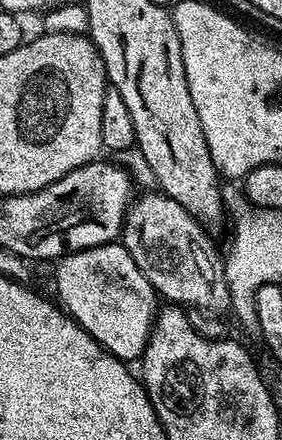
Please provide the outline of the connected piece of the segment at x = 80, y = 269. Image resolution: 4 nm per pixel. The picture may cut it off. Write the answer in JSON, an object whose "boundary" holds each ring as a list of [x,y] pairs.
{"boundary":[[[113,241],[66,253],[55,268],[57,300],[64,311],[117,359],[140,359],[156,320],[159,297],[125,245]]]}

